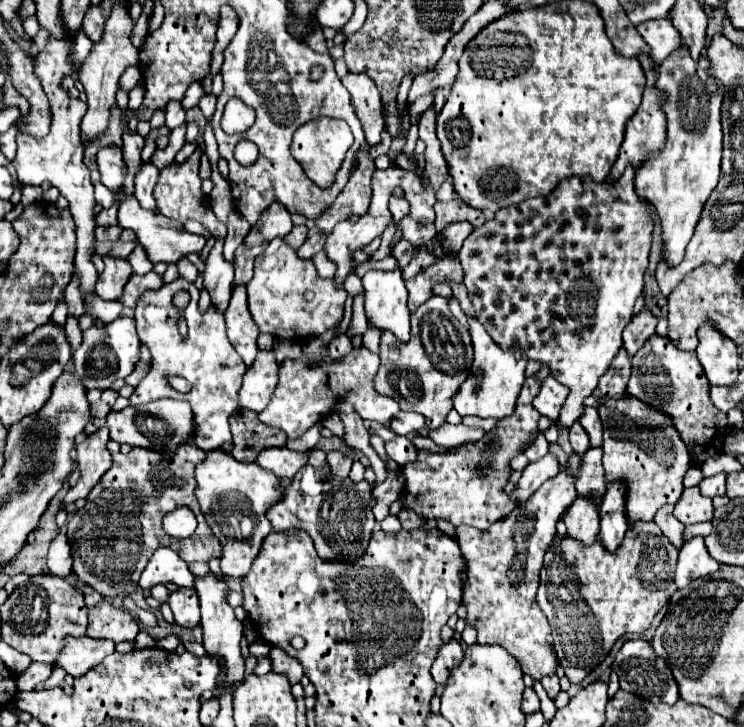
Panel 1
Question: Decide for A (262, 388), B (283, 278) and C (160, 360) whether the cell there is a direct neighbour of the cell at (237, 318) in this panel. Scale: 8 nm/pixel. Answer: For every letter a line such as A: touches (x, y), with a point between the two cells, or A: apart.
A: touches (254, 359)
B: touches (249, 310)
C: touches (231, 342)

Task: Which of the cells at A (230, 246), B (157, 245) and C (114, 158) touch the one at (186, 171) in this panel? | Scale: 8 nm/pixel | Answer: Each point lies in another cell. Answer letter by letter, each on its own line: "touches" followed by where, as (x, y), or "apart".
A: touches (227, 232)
B: touches (169, 217)
C: apart

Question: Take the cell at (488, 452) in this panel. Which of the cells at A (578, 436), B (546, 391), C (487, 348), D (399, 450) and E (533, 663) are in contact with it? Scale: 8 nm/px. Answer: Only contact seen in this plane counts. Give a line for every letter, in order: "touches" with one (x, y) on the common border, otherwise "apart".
A: apart
B: touches (533, 400)
C: touches (515, 402)
D: touches (411, 460)
E: touches (491, 524)

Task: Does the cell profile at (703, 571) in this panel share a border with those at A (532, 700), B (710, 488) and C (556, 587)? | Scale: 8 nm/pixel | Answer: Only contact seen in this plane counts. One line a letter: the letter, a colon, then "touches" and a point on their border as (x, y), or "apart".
A: apart
B: apart
C: touches (674, 569)

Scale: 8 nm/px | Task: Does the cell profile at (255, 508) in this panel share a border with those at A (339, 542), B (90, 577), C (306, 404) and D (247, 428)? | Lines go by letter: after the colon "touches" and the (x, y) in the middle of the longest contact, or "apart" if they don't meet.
A: touches (272, 505)
B: touches (201, 510)
C: apart
D: touches (239, 459)

